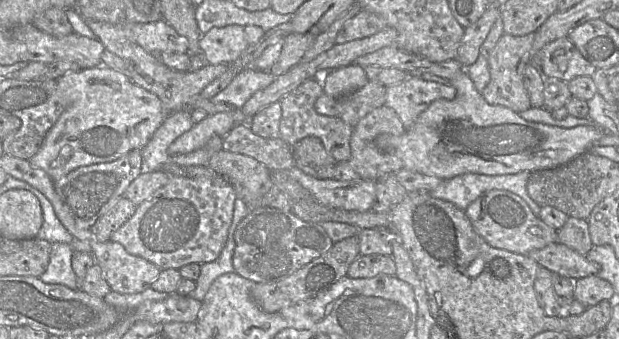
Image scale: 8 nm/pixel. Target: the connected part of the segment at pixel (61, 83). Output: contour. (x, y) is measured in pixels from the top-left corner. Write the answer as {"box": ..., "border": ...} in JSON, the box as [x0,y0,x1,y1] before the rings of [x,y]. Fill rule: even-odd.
{"box":[29,67,168,181],"border":[[[92,67],[69,72],[57,80],[58,96],[64,99],[65,110],[47,132],[39,151],[29,160],[43,169],[53,181],[69,172],[95,163],[112,162],[131,150],[142,149],[168,115],[159,97],[136,85],[126,73]]]}

